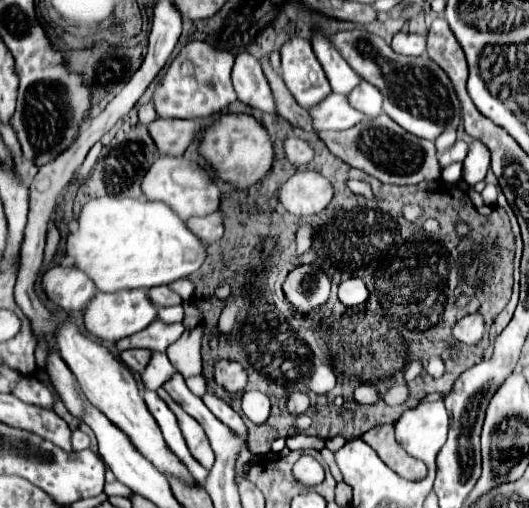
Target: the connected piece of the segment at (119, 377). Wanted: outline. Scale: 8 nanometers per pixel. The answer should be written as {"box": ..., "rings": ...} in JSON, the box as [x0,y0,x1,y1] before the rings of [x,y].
{"box":[56,323,196,483],"rings":[[[74,323],[60,325],[60,329],[56,331],[56,345],[58,345],[62,359],[68,363],[70,371],[76,375],[76,381],[78,381],[82,393],[86,395],[86,399],[90,403],[94,403],[94,407],[98,411],[102,411],[112,423],[116,423],[116,427],[120,427],[120,431],[124,431],[124,435],[128,435],[128,439],[132,439],[132,445],[158,471],[164,471],[164,475],[170,475],[170,477],[180,477],[184,483],[196,483],[196,479],[190,475],[190,471],[178,463],[178,457],[164,443],[164,437],[160,435],[160,427],[156,427],[156,421],[152,419],[144,399],[140,397],[138,383],[132,377],[128,367],[124,367],[118,359],[114,359],[106,347],[84,337]]]}

